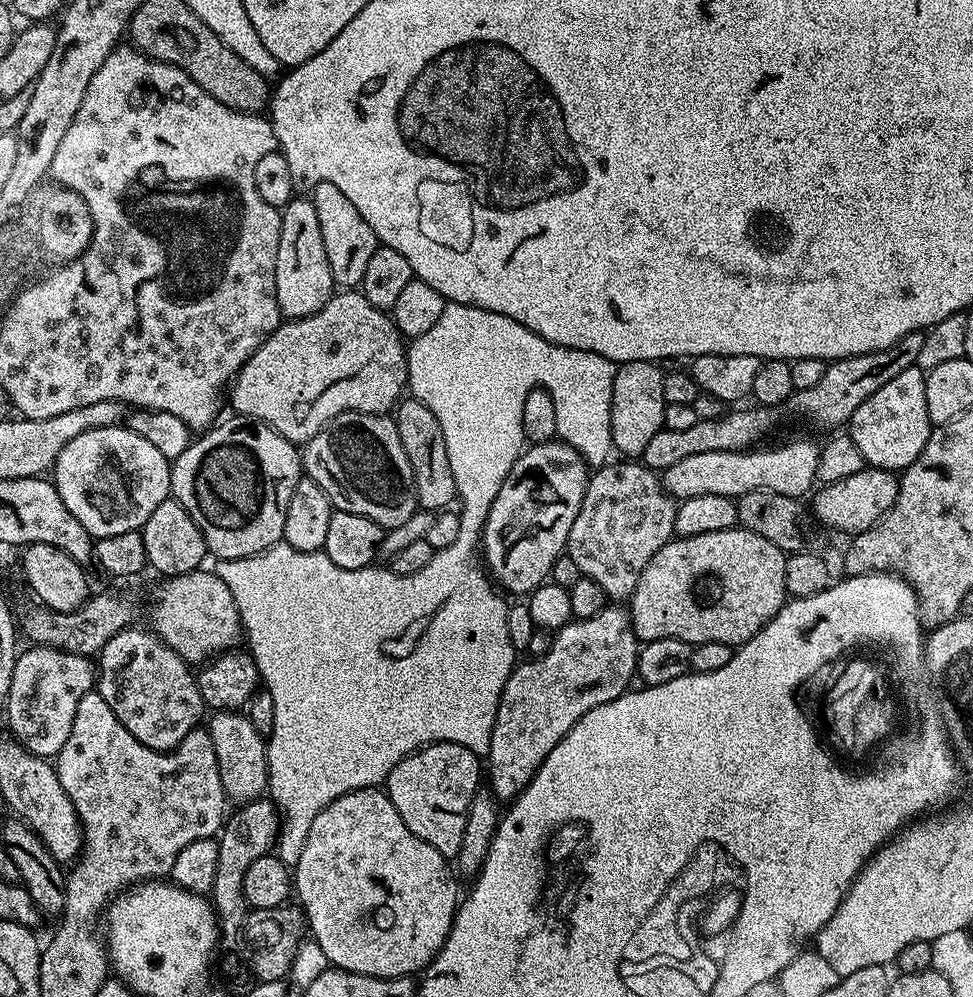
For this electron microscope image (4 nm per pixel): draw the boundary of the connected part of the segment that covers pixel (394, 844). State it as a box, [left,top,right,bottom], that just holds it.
[294,787,457,980]

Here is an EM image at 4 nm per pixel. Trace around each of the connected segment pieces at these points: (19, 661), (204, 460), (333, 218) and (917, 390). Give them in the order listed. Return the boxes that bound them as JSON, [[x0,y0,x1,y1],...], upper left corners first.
[[8,646,94,758],[171,415,302,560],[310,181,378,290],[846,367,933,473]]

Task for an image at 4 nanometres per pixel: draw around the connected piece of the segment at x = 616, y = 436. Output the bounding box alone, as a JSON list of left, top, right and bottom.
[611,360,664,458]

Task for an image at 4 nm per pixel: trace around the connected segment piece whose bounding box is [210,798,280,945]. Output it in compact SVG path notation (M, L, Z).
M271 799L249 800L236 813L225 819L218 839L218 871L214 874L214 886L210 893L210 903L216 909L218 940L221 945L241 943L242 929L246 915L242 882L248 867L275 849L280 839L280 813Z

